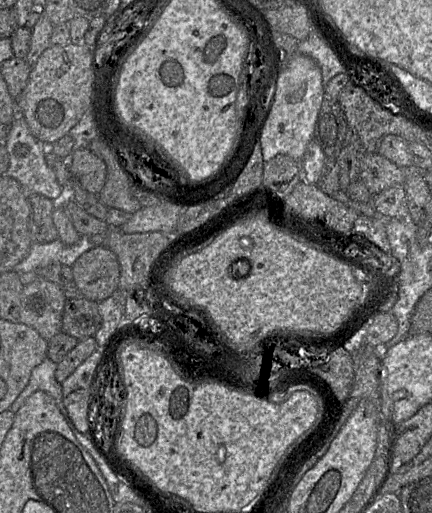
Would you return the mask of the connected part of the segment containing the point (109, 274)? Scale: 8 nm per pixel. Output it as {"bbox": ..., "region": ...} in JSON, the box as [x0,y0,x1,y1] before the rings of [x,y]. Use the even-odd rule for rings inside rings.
{"bbox":[72,246,120,302],"region":[[[95,246],[81,255],[72,266],[73,284],[81,296],[102,302],[118,288],[120,265],[116,255],[105,246]]]}

